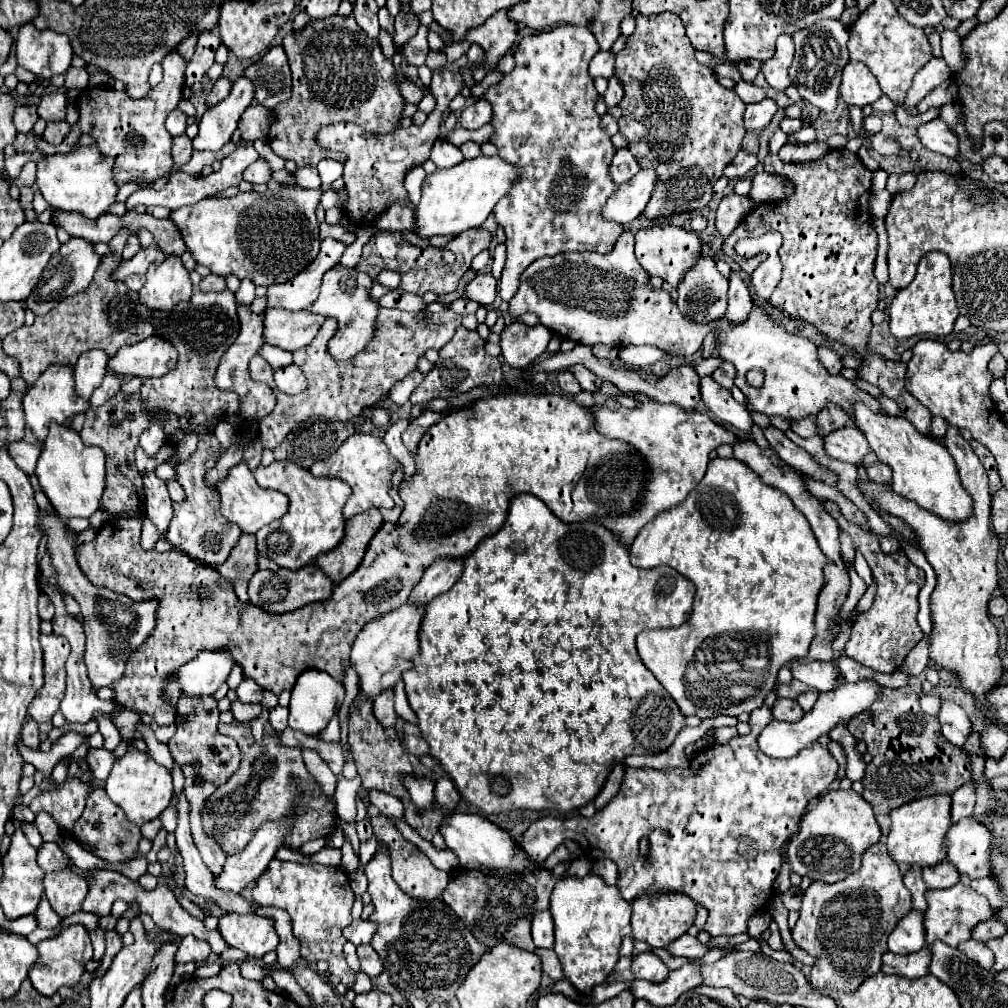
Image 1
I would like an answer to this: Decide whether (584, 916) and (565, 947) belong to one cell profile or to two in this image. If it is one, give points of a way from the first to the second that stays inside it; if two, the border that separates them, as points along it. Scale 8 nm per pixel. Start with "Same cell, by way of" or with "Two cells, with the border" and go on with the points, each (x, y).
Same cell, by way of (574, 941), (574, 949)

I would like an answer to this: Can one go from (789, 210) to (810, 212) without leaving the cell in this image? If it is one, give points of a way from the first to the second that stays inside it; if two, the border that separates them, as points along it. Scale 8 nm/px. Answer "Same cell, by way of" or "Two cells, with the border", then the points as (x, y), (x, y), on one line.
Same cell, by way of (798, 213)

